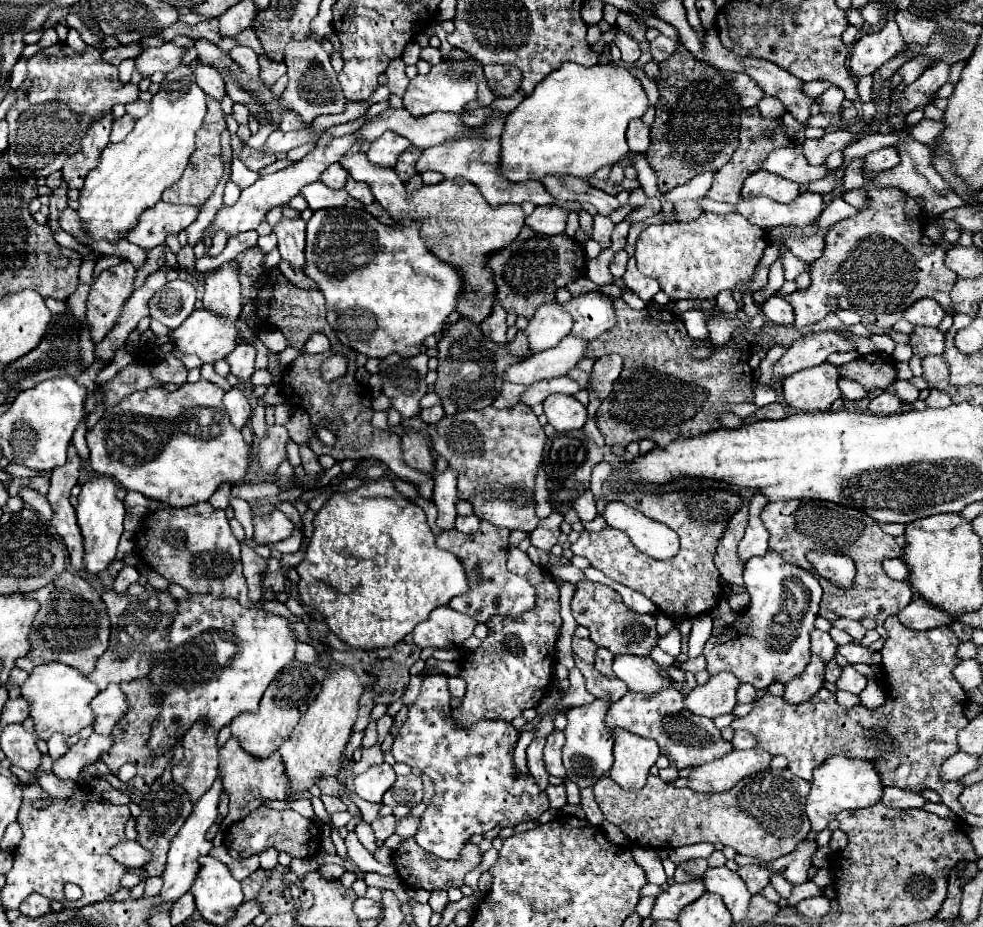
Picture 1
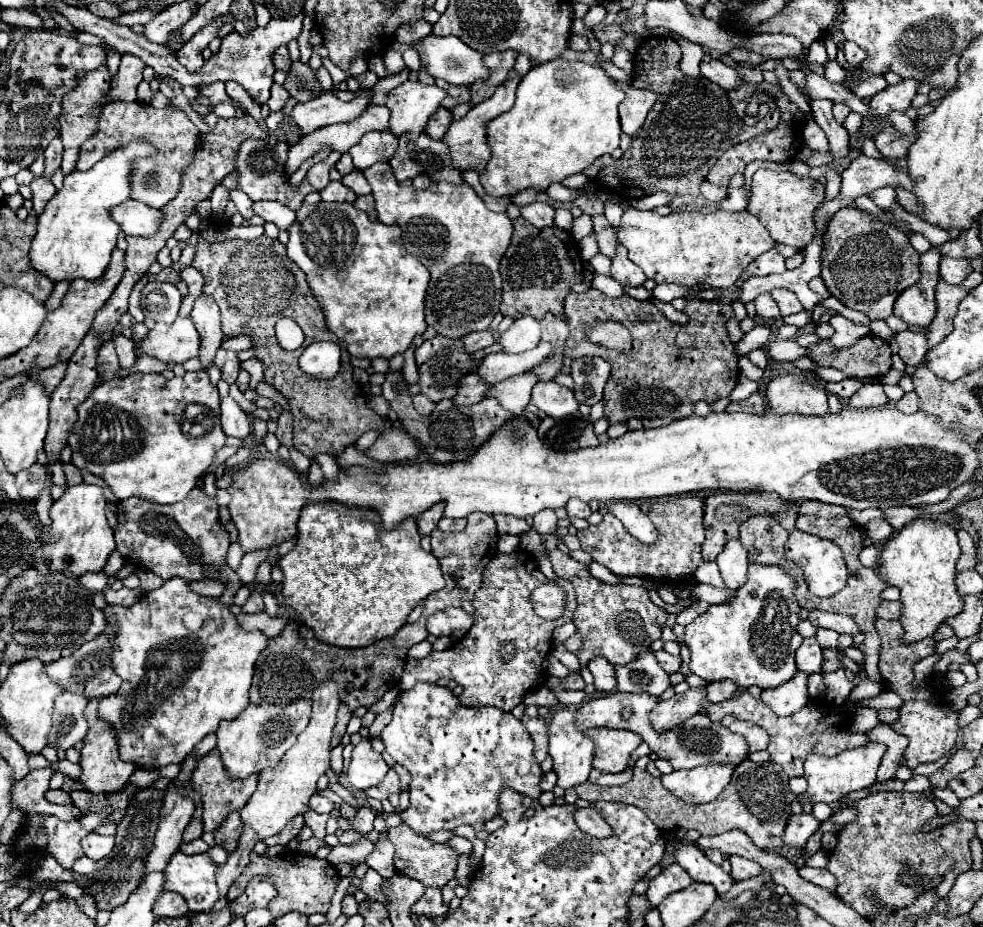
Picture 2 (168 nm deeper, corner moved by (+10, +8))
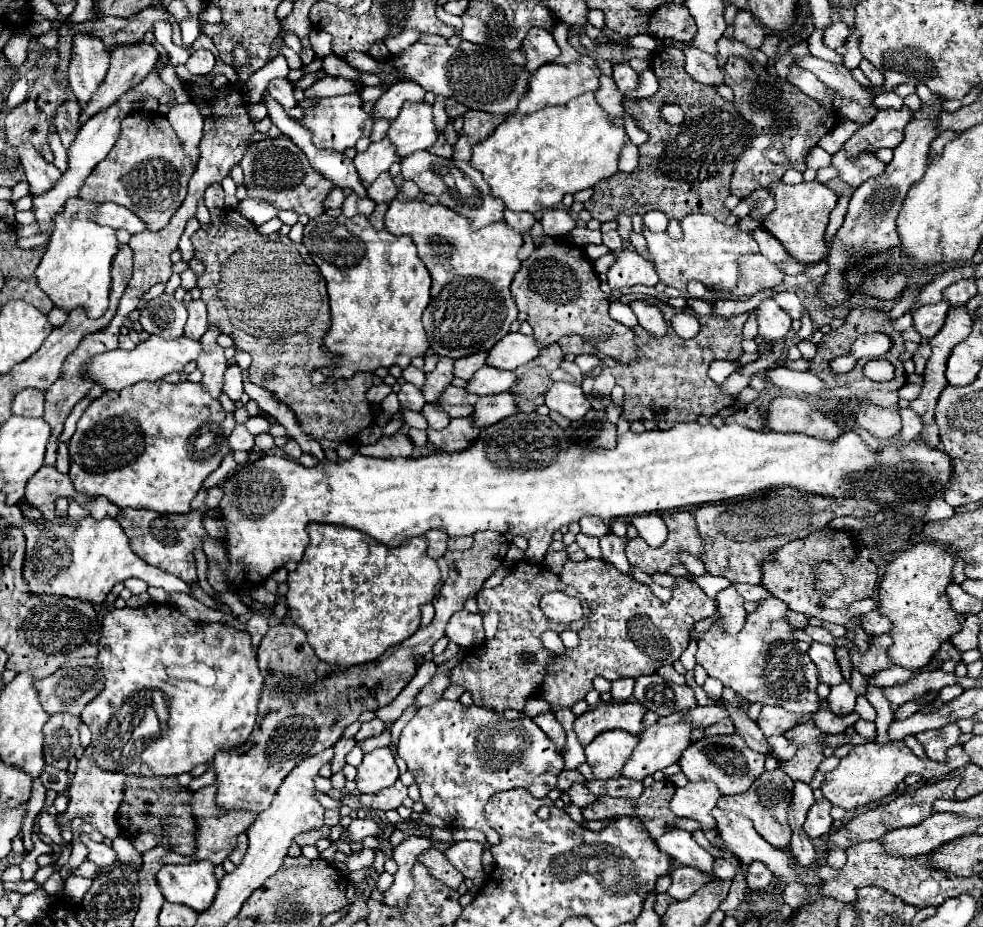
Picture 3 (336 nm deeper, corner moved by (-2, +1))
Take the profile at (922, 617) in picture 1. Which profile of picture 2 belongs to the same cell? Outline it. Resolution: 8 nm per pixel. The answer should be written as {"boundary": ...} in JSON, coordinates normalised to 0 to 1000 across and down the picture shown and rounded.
{"boundary":[[[900,648],[892,657],[892,666],[898,666],[898,668],[915,668],[917,661],[919,661],[917,657],[919,655],[915,653],[915,648]]]}

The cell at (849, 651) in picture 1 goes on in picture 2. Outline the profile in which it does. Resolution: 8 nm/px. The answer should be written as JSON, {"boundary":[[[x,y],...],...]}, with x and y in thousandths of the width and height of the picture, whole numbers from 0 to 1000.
{"boundary":[[[831,679],[831,691],[833,691],[833,696],[839,700],[839,698],[843,698],[843,700],[849,700],[851,702],[851,683],[849,681],[843,681],[843,679]]]}

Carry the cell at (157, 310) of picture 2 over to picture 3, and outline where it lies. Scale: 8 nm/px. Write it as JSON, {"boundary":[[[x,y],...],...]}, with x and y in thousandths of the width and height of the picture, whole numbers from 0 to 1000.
{"boundary":[[[164,317],[143,334],[141,347],[150,360],[180,365],[186,360],[190,347],[190,334],[176,319]]]}

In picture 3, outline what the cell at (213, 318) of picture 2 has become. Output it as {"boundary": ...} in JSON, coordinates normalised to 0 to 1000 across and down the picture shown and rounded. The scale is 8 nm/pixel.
{"boundary":[[[213,352],[211,358],[207,360],[207,365],[202,367],[207,371],[207,380],[202,382],[200,388],[200,397],[207,403],[207,419],[221,431],[227,419],[227,403],[231,399],[231,388],[229,388],[229,378],[225,373],[221,373],[221,362],[225,358],[219,356],[219,352]]]}

